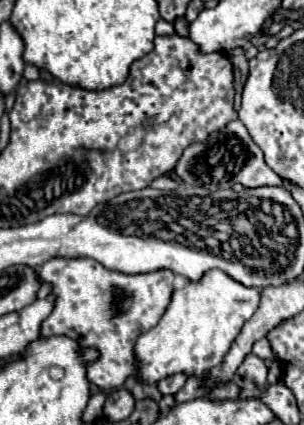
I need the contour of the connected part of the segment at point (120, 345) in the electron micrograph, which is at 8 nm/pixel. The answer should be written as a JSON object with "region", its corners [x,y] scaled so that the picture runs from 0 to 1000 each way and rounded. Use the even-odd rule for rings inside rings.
{"region":[[[174,607],[128,635],[135,664],[174,668],[188,725],[148,753],[135,791],[214,786],[260,805],[260,814],[313,814],[332,842],[286,866],[286,889],[332,918],[385,918],[444,875],[444,800],[497,776],[536,744],[569,692],[569,640],[510,635],[484,645],[372,640],[293,607],[201,612]]]}

